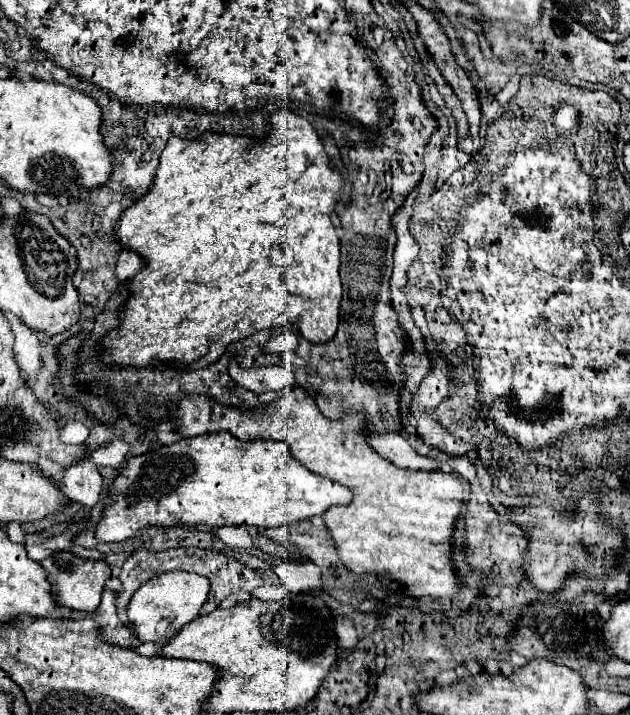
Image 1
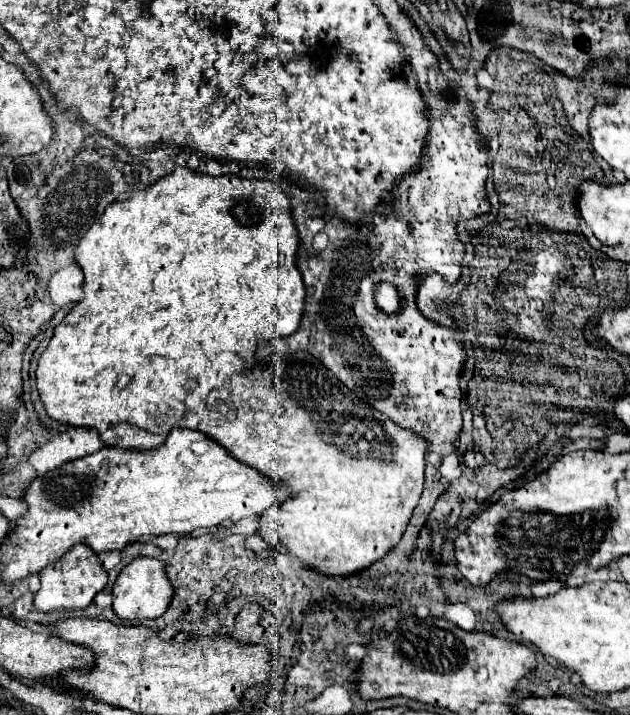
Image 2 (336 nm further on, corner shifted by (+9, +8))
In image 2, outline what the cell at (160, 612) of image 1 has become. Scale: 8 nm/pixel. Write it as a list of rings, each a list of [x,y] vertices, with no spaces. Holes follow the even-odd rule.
[[[137,557],[119,573],[113,589],[113,611],[125,621],[153,619],[165,613],[173,597],[173,585],[165,575],[165,565],[153,557]]]

